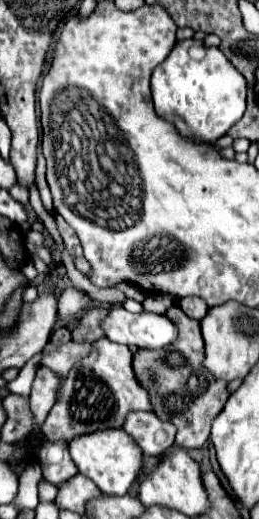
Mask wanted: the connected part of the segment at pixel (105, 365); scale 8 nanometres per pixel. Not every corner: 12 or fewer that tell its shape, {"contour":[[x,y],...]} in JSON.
{"contour":[[107,341],[67,375],[41,439],[121,427],[151,411],[127,345]]}

